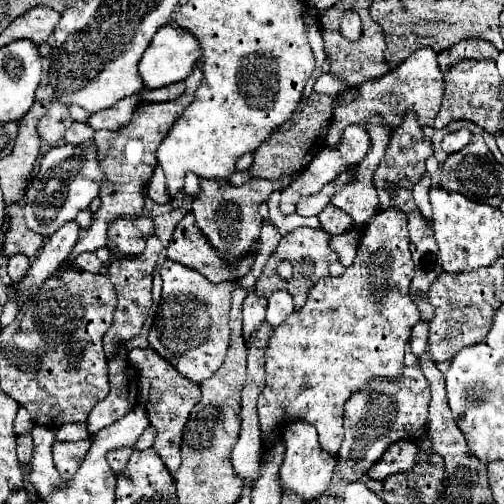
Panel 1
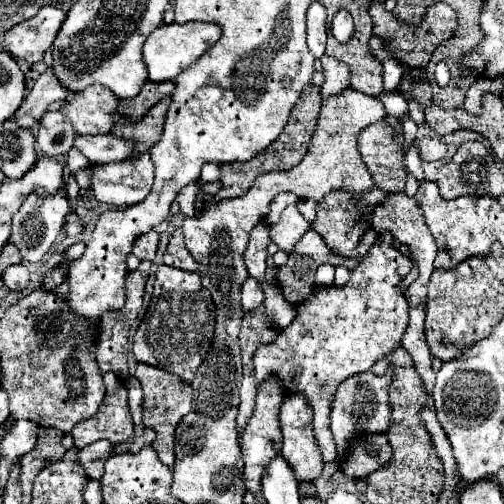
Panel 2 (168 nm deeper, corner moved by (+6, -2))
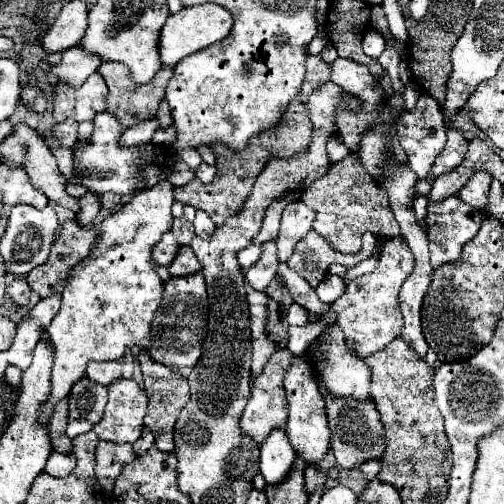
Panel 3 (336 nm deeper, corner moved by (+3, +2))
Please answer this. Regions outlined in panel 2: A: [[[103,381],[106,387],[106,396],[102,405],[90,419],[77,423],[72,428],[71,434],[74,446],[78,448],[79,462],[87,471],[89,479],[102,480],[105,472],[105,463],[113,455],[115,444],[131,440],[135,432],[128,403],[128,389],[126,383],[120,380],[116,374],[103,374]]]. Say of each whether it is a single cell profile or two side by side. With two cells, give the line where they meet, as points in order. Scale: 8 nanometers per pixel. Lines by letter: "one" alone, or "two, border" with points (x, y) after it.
A: two, border (115, 443), (104, 438), (95, 440), (78, 450)

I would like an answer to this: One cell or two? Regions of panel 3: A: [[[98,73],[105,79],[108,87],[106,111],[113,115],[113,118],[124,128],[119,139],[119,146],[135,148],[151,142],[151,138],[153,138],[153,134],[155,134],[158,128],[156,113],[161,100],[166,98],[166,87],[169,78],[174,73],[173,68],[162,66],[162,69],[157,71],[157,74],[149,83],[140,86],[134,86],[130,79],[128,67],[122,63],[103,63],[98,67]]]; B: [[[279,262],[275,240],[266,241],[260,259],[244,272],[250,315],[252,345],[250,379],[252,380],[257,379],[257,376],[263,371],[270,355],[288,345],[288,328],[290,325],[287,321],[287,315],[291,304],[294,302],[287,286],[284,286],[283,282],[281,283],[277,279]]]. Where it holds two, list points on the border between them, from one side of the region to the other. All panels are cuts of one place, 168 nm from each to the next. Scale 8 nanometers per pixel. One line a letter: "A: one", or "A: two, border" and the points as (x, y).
A: two, border (155, 118), (137, 122), (124, 128)
B: two, border (276, 279), (262, 291), (254, 289), (246, 282)

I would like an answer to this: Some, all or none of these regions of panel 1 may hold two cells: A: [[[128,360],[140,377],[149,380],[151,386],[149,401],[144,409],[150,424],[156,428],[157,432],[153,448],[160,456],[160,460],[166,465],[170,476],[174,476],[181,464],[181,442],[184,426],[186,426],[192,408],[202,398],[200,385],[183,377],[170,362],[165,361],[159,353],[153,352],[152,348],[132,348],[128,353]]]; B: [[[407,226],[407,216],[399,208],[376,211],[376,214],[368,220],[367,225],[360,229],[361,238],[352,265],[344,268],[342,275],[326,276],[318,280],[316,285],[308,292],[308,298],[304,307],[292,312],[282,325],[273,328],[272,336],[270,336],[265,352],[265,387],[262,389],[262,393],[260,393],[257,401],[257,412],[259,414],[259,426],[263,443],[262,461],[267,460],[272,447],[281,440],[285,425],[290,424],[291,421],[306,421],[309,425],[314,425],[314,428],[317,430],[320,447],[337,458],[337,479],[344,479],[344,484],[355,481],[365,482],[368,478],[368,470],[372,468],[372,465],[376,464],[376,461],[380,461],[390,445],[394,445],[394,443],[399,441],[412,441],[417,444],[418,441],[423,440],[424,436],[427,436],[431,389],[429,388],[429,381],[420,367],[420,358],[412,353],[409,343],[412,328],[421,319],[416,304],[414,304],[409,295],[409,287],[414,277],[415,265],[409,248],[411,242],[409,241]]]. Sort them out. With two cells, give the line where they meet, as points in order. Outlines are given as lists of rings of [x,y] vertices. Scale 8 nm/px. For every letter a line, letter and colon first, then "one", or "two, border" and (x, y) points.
A: one
B: two, border (408, 341), (400, 376), (395, 380), (373, 379), (343, 404), (344, 431), (336, 456)

